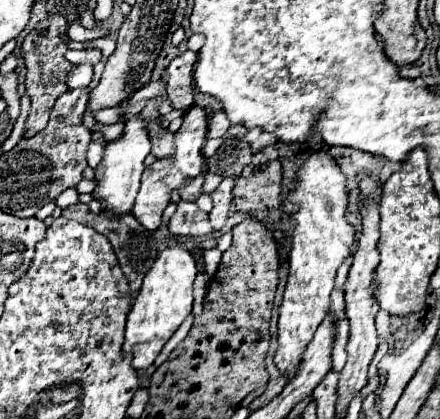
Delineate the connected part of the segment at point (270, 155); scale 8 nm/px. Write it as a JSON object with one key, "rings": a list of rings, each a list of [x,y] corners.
{"rings":[[[267,146],[259,152],[255,152],[251,164],[245,166],[243,174],[237,178],[235,188],[233,188],[233,204],[235,204],[237,212],[259,218],[267,226],[277,226],[283,218],[283,210],[281,210],[281,176],[283,176],[283,170],[281,170],[279,154],[273,146]]]}

